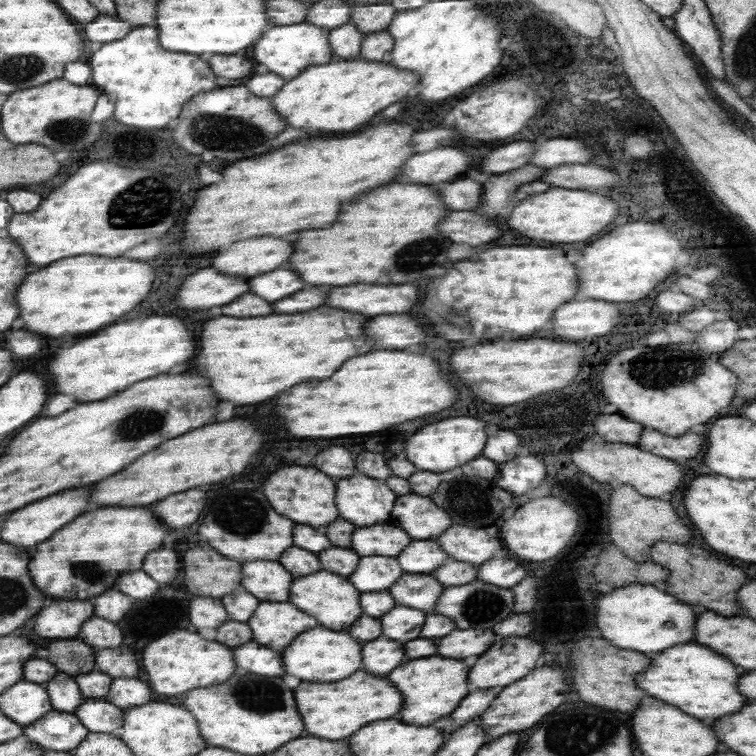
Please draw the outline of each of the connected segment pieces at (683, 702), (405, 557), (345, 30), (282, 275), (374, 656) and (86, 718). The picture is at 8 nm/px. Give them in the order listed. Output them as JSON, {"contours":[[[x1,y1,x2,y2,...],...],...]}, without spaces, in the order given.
{"contours":[[[680,644,672,646,670,650,660,652,656,658,652,658,652,666,636,676,636,684,650,696,680,706,686,714,692,714,694,718,720,718,730,712,736,712,744,706,744,696,740,696,736,688,740,672,736,666,720,656,712,654,706,646,696,644]],[[413,540,400,552,400,568,412,574,436,570,448,558,438,546,438,540]],[[350,22,338,26,328,33,328,42,330,42,334,59,354,60,354,58,360,57,362,39,364,39,364,34]],[[274,270,272,274,260,274,260,278,250,278,248,286,250,292,264,298,266,302,276,302,284,296,298,292,304,282,292,270]],[[376,638,364,644,364,670,376,676,384,676,404,662,404,648,400,642,388,638]],[[84,698,73,713,90,732,112,734,122,726,122,710,105,699]]]}

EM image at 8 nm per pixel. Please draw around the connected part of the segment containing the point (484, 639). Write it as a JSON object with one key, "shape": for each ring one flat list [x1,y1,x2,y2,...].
{"shape":[[491,629,454,630,438,642,438,654,444,658,476,658,494,643,496,634]]}

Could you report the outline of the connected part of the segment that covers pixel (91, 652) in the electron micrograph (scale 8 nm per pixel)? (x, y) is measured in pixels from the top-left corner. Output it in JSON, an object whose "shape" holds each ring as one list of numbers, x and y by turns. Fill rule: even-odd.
{"shape":[[54,639,48,644,48,660,60,671,76,676,95,670,95,648,74,639]]}

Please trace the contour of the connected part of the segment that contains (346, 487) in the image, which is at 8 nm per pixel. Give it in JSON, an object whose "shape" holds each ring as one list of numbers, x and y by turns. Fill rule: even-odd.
{"shape":[[362,473,336,482,336,506,340,506,340,518,356,527,389,522,398,498,386,482]]}

